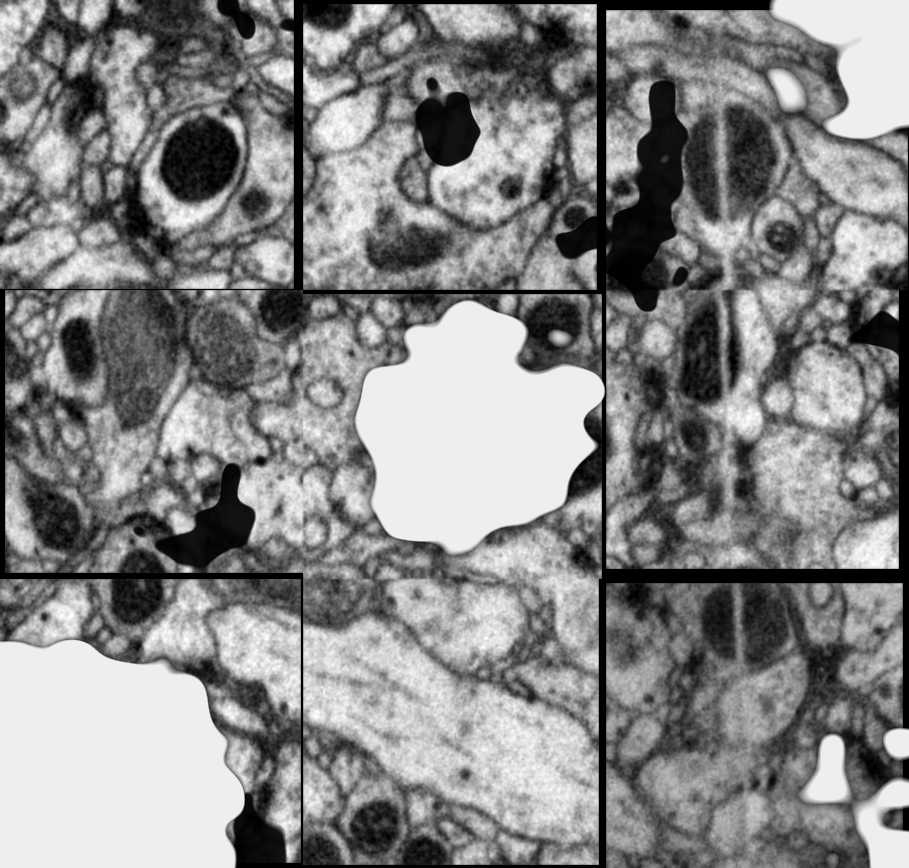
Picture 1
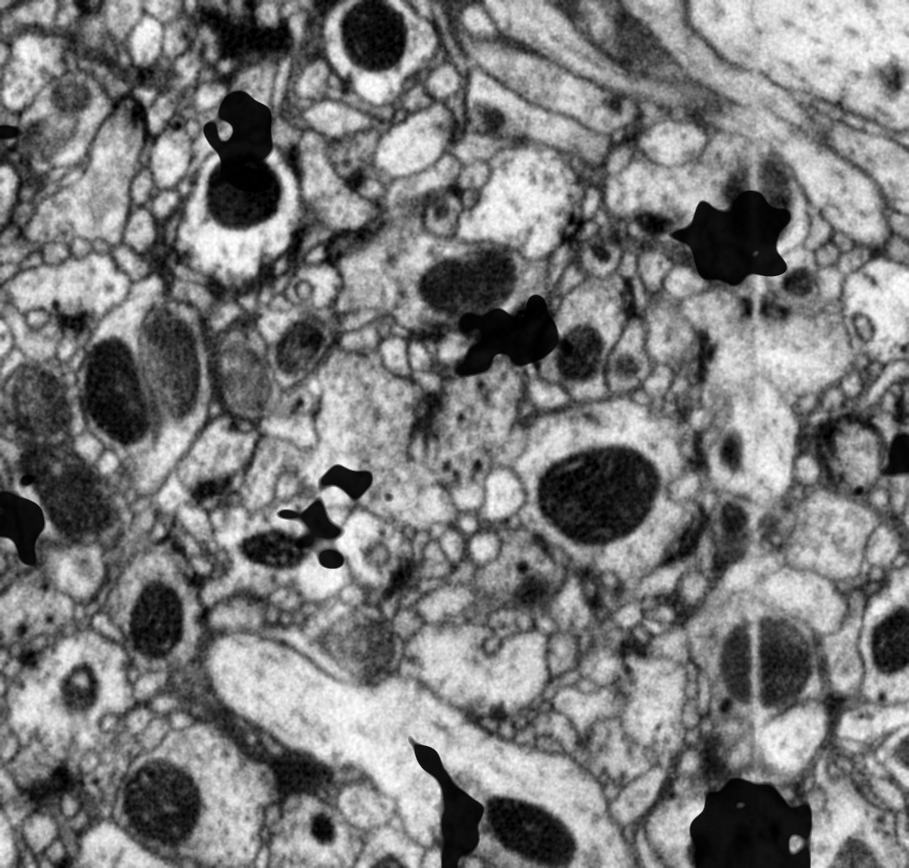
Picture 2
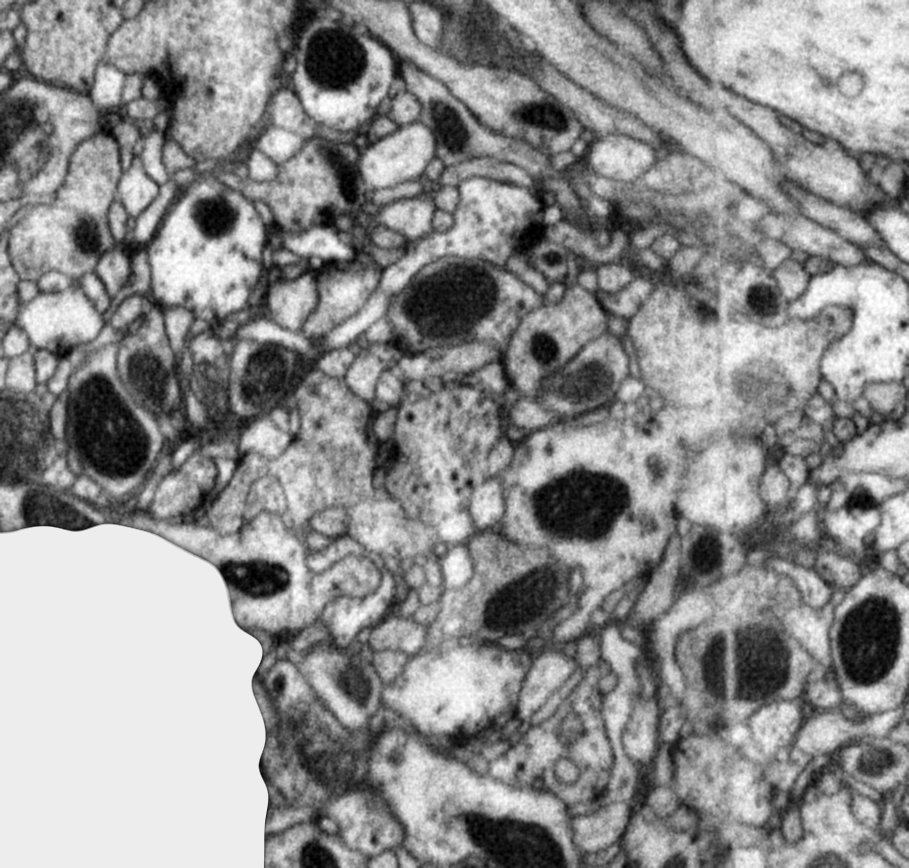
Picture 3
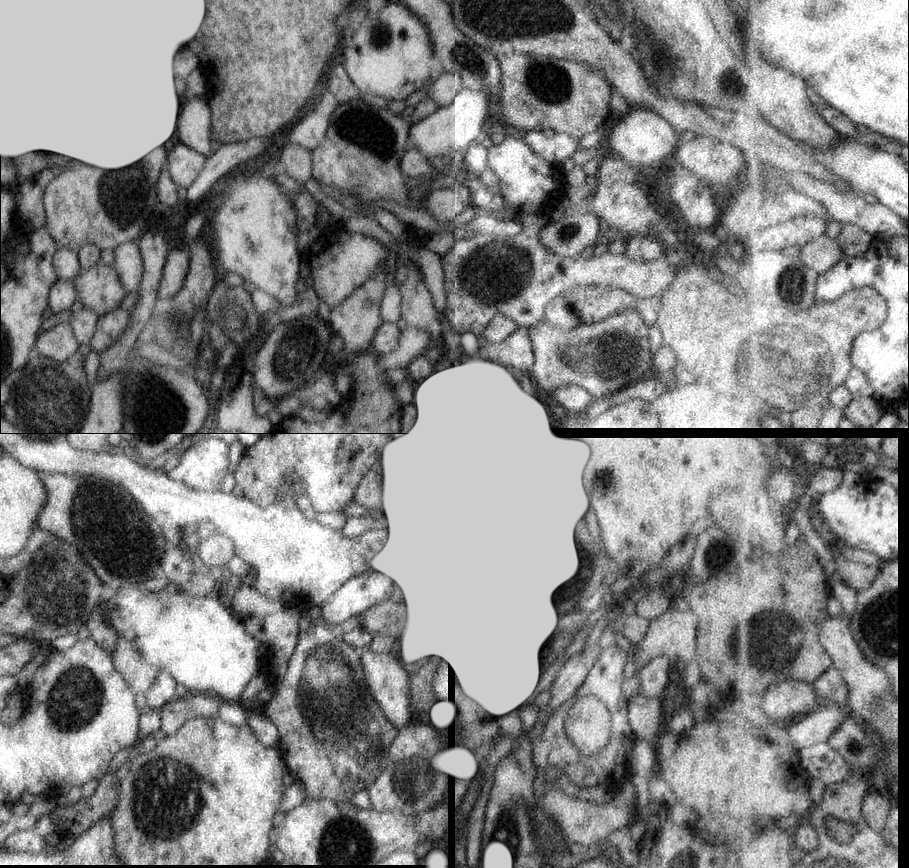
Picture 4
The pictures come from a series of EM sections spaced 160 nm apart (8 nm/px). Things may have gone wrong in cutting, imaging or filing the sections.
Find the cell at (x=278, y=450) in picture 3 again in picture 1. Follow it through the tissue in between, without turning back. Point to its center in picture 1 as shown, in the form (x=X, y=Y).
(x=279, y=389)

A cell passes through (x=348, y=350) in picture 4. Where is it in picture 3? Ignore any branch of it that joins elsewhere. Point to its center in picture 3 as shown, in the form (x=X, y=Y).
(x=342, y=285)

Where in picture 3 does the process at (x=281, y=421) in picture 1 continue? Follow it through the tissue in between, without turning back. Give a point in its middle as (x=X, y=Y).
(x=330, y=465)

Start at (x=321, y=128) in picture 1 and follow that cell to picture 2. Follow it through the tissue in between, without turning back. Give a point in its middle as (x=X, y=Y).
(x=414, y=145)

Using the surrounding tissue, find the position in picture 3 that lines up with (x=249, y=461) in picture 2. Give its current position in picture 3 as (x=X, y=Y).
(x=219, y=488)

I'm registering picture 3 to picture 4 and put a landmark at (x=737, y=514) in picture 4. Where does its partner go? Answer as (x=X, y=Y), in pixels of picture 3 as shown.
(x=721, y=524)

